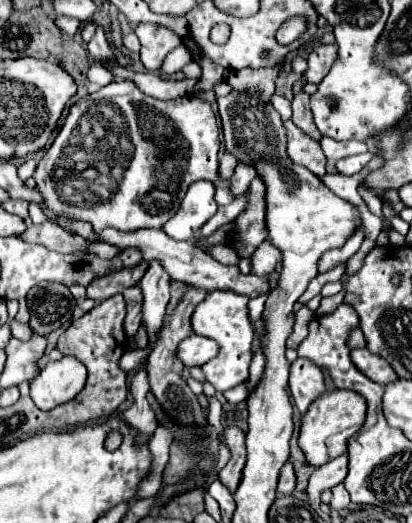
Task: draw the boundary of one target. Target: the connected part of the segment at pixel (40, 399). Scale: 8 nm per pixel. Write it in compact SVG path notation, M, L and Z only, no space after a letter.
M63 356L57 362L47 362L31 382L31 398L39 410L51 410L73 400L85 386L85 378L85 366L75 356Z

